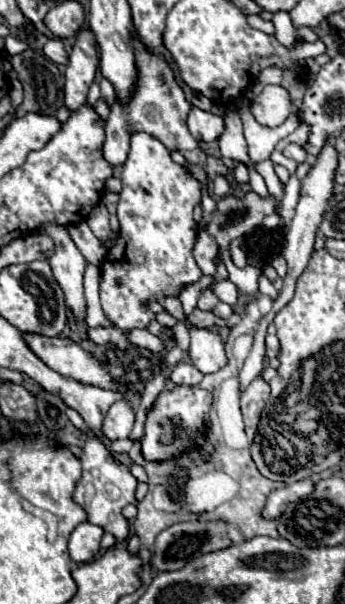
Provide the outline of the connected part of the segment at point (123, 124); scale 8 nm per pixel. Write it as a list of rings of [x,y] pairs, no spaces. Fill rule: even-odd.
[[[131,30],[131,42],[135,48],[135,66],[137,66],[137,82],[135,88],[131,92],[131,98],[127,102],[121,102],[115,98],[115,106],[111,106],[111,114],[107,118],[107,140],[103,144],[103,154],[107,158],[107,162],[111,162],[113,166],[125,164],[127,154],[129,154],[129,140],[131,134],[135,132],[145,132],[155,136],[159,142],[163,142],[163,146],[169,152],[175,150],[195,150],[199,144],[193,136],[189,136],[187,130],[187,114],[191,110],[191,102],[185,100],[183,96],[183,88],[177,82],[169,62],[163,58],[163,54],[151,52],[145,48],[145,44],[139,40],[139,36],[135,34],[135,30]]]

